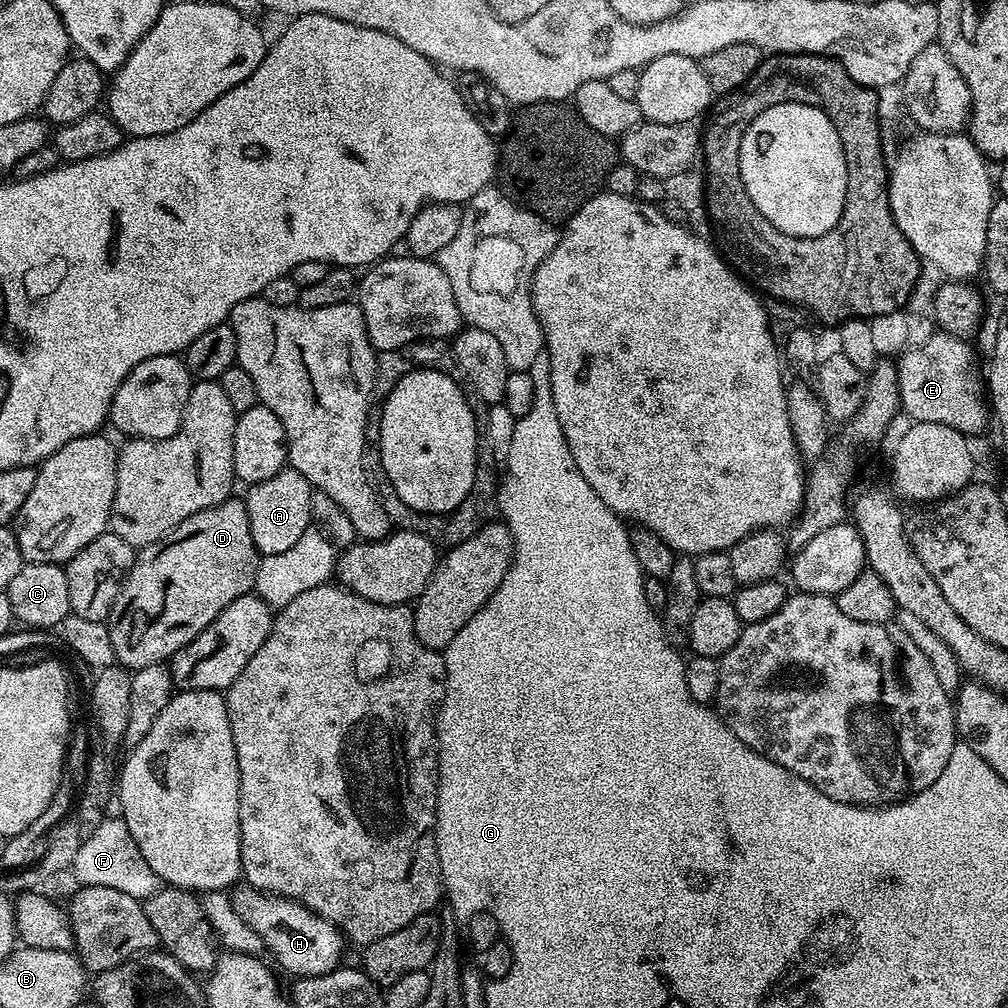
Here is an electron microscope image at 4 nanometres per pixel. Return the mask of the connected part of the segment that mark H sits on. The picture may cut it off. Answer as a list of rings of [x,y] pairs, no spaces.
[[[251,886],[243,887],[235,889],[231,897],[232,905],[236,907],[243,920],[261,936],[264,948],[268,952],[272,951],[273,958],[292,975],[292,978],[326,974],[341,967],[340,955],[344,952],[346,937],[329,920],[291,900],[273,898]]]

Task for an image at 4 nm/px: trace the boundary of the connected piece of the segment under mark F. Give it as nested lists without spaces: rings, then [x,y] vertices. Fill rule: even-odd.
[[[105,818],[82,842],[78,854],[70,869],[70,876],[73,876],[80,886],[108,886],[110,890],[122,890],[122,894],[130,894],[130,898],[138,901],[148,900],[162,887],[162,882],[154,870],[150,870],[150,862],[142,858],[142,850],[138,850],[138,842],[130,834],[126,822],[122,818]]]

